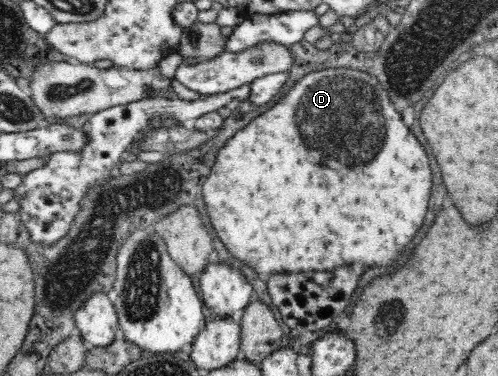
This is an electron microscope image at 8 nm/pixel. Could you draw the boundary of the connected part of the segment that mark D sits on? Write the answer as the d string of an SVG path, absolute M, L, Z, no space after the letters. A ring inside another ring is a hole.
M341 66L341 68L331 67L323 70L315 70L315 72L309 72L309 74L305 74L303 78L299 78L299 80L297 80L297 84L294 84L292 88L289 89L284 98L280 99L272 108L255 117L243 129L237 131L226 142L226 145L219 149L211 172L203 184L203 198L205 200L205 206L207 206L207 214L209 215L209 220L217 233L217 237L221 239L221 242L231 253L231 256L253 268L261 279L269 278L271 275L281 275L282 273L301 273L310 271L333 273L338 267L341 267L341 264L343 264L343 267L351 266L351 264L361 264L361 266L365 266L365 268L375 268L375 266L393 266L393 264L401 258L403 250L407 248L405 244L409 244L409 242L415 238L415 234L419 232L419 228L421 228L421 224L423 224L423 220L425 220L425 214L427 214L427 202L429 202L429 194L431 194L431 180L433 180L433 178L431 178L429 160L427 160L427 154L425 154L423 146L415 140L415 136L413 136L413 134L409 134L411 130L403 124L401 114L395 110L395 106L391 104L391 100L389 100L389 98L387 98L387 94L385 94L385 90L381 88L381 84L379 84L373 76L369 76L369 74L369 72L353 70L347 66Z

